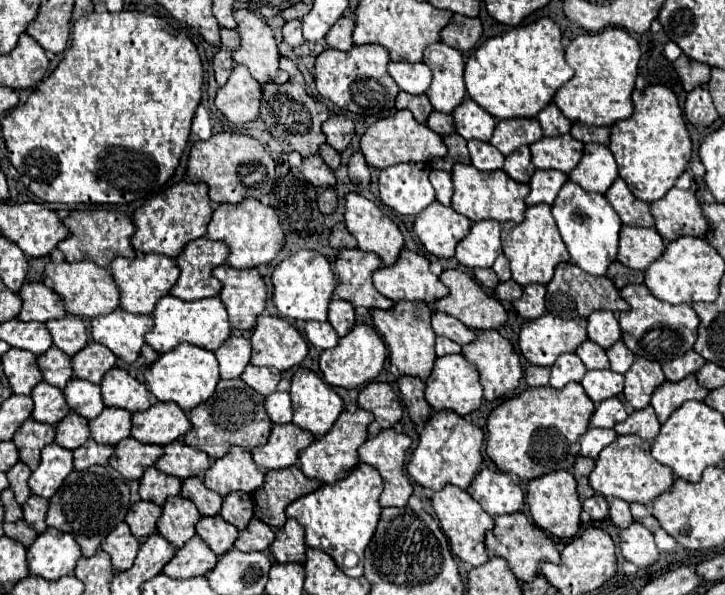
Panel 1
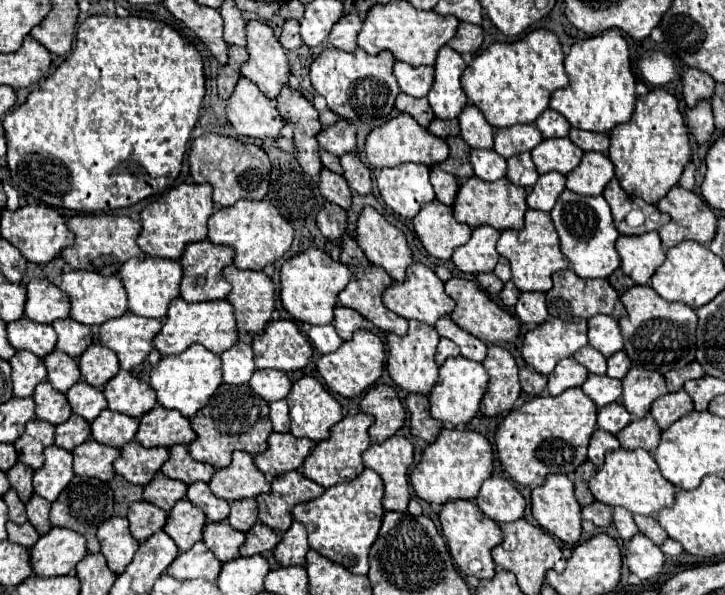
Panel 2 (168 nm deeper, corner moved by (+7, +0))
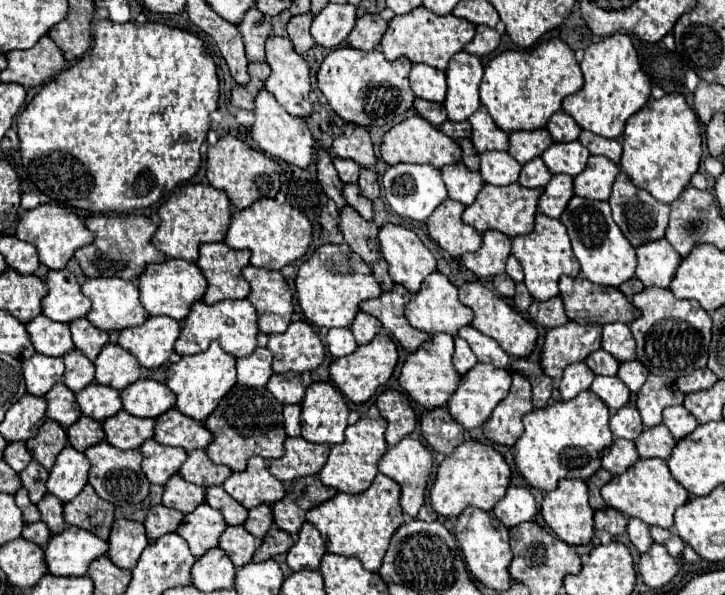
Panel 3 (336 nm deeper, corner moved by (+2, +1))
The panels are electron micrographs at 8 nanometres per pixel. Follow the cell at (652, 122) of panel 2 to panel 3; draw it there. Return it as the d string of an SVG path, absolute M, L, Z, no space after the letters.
M669 93L661 99L649 99L635 115L627 119L621 135L621 171L635 187L649 191L661 203L673 203L689 185L701 161L701 127L697 115L681 93Z

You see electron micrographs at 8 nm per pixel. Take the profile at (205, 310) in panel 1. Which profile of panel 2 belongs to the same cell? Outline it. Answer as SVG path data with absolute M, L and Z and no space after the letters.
M176 298L170 302L168 314L164 318L164 326L160 334L154 338L154 348L160 354L180 354L192 344L202 344L214 354L222 354L232 344L238 342L238 330L236 330L236 318L234 308L228 300L214 300L214 302L198 302L190 304L182 298Z

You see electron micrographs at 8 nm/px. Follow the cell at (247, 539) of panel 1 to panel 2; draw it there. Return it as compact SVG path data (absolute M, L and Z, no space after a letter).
M256 522L252 526L252 530L246 532L246 542L240 548L240 556L254 556L254 554L262 554L266 550L274 550L280 540L282 540L282 534Z

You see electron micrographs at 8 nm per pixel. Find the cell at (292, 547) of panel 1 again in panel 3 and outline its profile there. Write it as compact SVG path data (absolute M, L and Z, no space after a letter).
M303 523L301 531L297 533L295 545L287 551L287 565L293 571L317 569L323 555L325 555L325 541L321 533L311 523Z

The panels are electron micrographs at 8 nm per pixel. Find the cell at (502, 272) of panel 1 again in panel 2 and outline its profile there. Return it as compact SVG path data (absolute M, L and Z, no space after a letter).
M500 256L500 260L498 260L498 264L496 264L496 268L494 268L494 274L502 280L502 282L508 282L510 278L512 278L512 272L510 272L510 264L508 264L508 260L504 258L504 256Z

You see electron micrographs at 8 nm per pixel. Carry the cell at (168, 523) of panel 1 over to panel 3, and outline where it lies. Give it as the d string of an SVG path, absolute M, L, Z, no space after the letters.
M201 503L195 511L185 513L175 533L181 535L189 543L191 553L199 557L205 553L205 549L217 547L217 539L221 531L225 531L225 527L227 523L223 515L217 509L209 507L207 503Z

